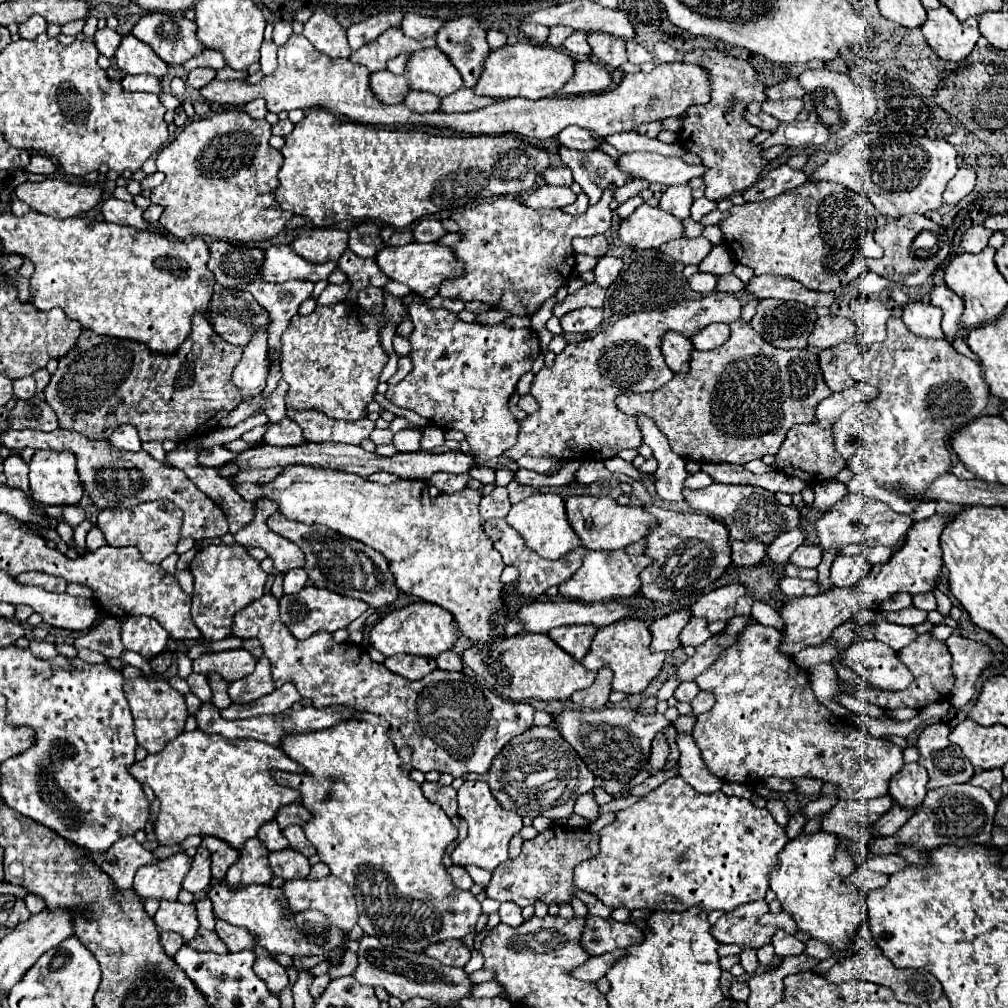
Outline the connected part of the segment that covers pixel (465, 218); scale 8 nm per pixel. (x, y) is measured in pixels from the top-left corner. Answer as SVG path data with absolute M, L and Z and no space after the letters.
M604 192L602 200L596 206L588 206L588 210L580 216L570 216L562 210L532 210L532 208L524 208L524 204L518 200L508 200L508 198L500 198L500 200L467 209L466 212L452 214L452 220L460 224L460 232L464 234L464 240L452 248L458 252L456 256L462 256L468 268L468 276L462 276L460 280L448 280L448 284L440 288L440 296L462 298L464 302L480 300L500 310L508 306L510 314L532 316L550 296L556 294L556 290L562 284L570 280L574 264L576 264L572 244L570 244L572 238L604 234L610 228L612 210L608 208L608 204L612 198L614 198L614 192Z

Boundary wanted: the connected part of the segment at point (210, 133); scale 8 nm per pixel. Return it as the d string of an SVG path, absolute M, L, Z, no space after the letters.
M226 110L212 118L202 118L186 124L184 130L168 146L164 146L156 158L158 170L166 174L164 182L150 190L152 204L164 206L160 224L180 240L206 234L238 244L260 242L276 236L292 218L292 214L284 212L274 198L274 188L278 184L276 174L284 160L280 152L268 144L270 136L272 132L266 120L254 120L242 110Z

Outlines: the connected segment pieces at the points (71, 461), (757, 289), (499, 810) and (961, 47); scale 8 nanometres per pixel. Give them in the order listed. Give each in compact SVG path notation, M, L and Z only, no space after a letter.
M52 450L36 452L30 462L30 492L32 492L32 500L42 506L78 504L84 486L76 476L76 458L72 456L72 452L52 452Z
M754 276L750 284L746 286L748 292L756 294L758 298L776 298L776 300L794 300L802 302L808 308L826 306L830 308L834 304L832 292L814 292L804 288L800 282L786 278L786 276Z
M464 782L458 790L458 814L468 822L468 838L452 852L456 866L474 864L478 868L496 868L508 860L508 844L522 830L522 818L516 812L504 810L490 792L486 782Z
M946 6L928 10L928 18L920 28L930 48L942 60L952 62L964 60L982 36L978 30L978 18L966 18L960 22Z

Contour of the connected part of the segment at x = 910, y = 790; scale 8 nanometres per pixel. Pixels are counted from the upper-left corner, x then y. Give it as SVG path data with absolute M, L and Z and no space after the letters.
M912 762L904 764L904 768L896 776L892 776L888 792L900 806L916 808L926 796L926 784L928 772L924 772L924 768L918 762Z

